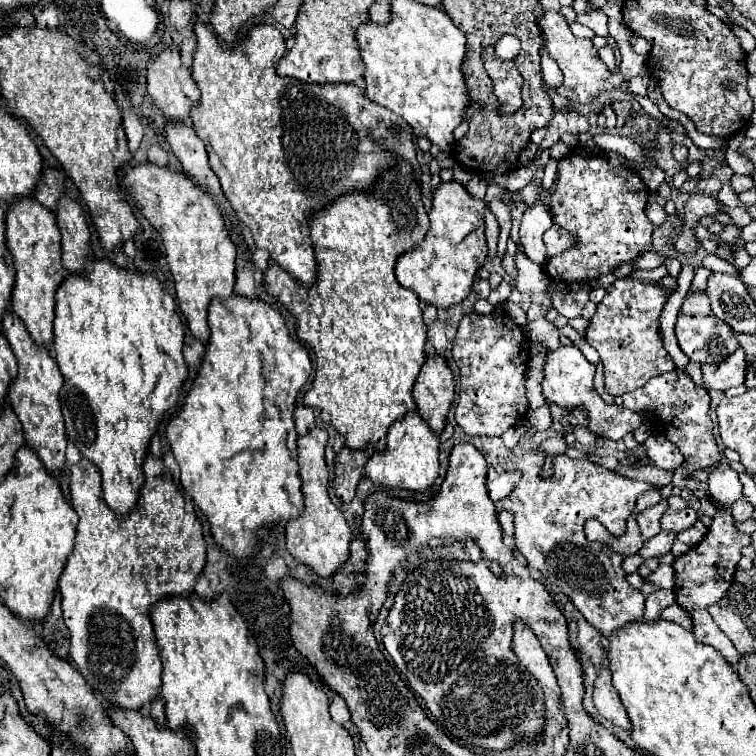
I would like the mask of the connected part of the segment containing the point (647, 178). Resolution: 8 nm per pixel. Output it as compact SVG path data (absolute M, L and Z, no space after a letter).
M652 168L652 170L648 170L648 172L642 174L642 180L644 180L644 184L646 184L648 190L658 190L658 186L664 182L664 170Z

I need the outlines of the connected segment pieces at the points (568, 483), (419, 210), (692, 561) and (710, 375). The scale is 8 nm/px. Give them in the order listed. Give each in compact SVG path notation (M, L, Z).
M528 452L520 458L514 456L506 466L520 468L522 478L506 500L496 502L496 510L514 512L516 550L528 560L528 566L540 570L544 578L554 578L558 588L604 636L610 636L614 630L620 630L630 622L642 620L646 596L628 586L620 566L624 556L616 552L614 564L614 550L606 544L590 542L584 534L584 522L596 518L612 536L622 536L626 530L626 518L632 514L638 496L656 486L626 478L592 464L586 458L572 460L568 456L554 456L554 474L550 478L540 476L544 466L540 452Z
M400 164L400 168L396 170L388 170L376 184L374 192L372 194L362 194L362 192L354 192L354 194L348 194L344 198L338 198L332 206L324 208L322 212L318 212L316 216L312 216L310 220L312 224L312 244L314 244L314 252L316 252L316 260L318 260L318 278L314 282L314 286L306 288L302 286L298 280L294 280L290 274L286 274L282 268L278 268L276 264L270 264L270 268L266 270L264 274L264 282L266 282L266 292L270 296L274 296L296 320L296 334L298 338L310 346L314 350L314 356L316 356L316 372L314 372L314 380L312 380L312 386L308 388L308 392L304 394L304 404L310 406L310 408L316 408L316 410L324 410L330 414L330 422L332 426L344 436L346 440L346 446L352 448L352 450L362 450L366 448L368 444L372 444L378 452L384 452L386 448L386 434L388 434L388 428L402 420L408 412L414 412L416 410L416 402L412 398L412 388L414 388L414 382L418 378L418 372L426 360L426 350L424 350L424 344L426 344L426 324L422 320L422 308L420 308L420 300L414 292L402 288L394 276L394 266L396 266L396 260L404 254L404 252L410 252L412 248L418 248L430 228L430 220L428 220L428 212L424 210L424 204L420 200L420 186L416 186L414 178L412 178L412 168L408 168L408 164Z
M720 508L712 518L708 534L694 548L690 548L686 554L682 554L680 558L674 560L674 578L676 578L674 594L676 594L676 602L692 616L692 622L694 622L692 632L694 632L696 640L714 646L728 660L728 664L736 664L740 654L736 652L734 644L728 640L728 636L712 620L712 616L708 614L706 608L710 604L718 602L724 596L724 592L728 590L728 586L734 582L736 564L742 558L742 548L748 546L748 544L750 544L750 534L740 532L736 528L736 522L732 520L730 510Z
M738 348L728 360L720 364L704 364L702 366L702 378L704 384L712 390L726 392L732 386L744 384L744 372L746 372L746 356L744 350Z

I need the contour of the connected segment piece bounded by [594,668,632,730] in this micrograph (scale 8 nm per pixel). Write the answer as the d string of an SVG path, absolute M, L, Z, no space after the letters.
M610 668L598 670L598 678L594 682L594 706L600 712L600 716L604 716L606 720L624 730L630 730L632 724L628 720L628 714L620 702L616 688L610 684L610 678L612 678Z

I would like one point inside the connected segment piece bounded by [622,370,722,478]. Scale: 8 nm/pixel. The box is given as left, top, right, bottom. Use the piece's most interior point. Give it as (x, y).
(679, 407)

